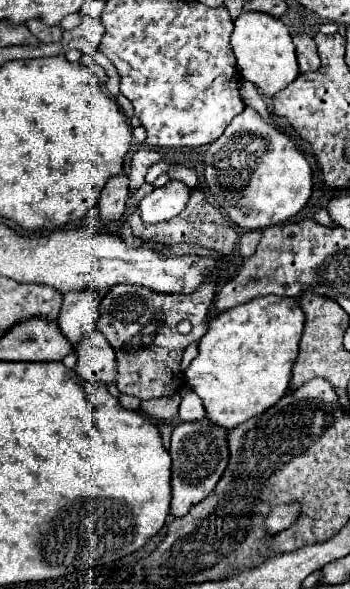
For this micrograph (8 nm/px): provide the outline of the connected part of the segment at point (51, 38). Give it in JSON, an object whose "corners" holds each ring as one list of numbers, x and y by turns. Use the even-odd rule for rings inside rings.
{"corners":[[29,20,29,22,27,22,27,28,29,28,41,42,45,42,45,44,49,44,49,42,59,42,61,36,63,36,61,26,47,26,47,24,39,22,39,20]]}

